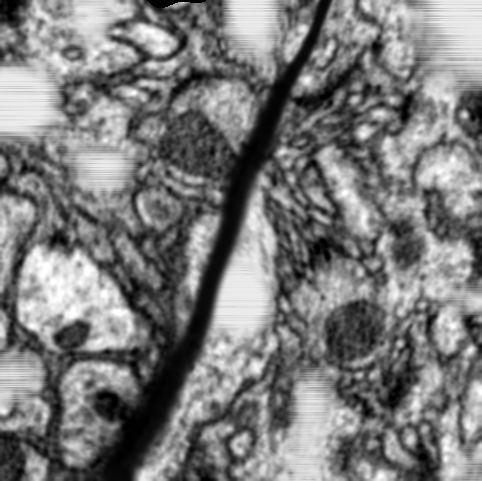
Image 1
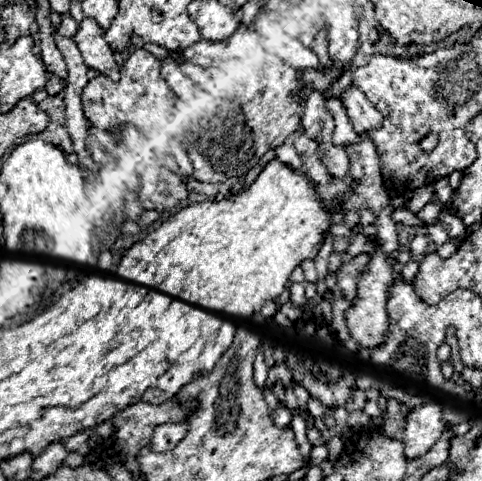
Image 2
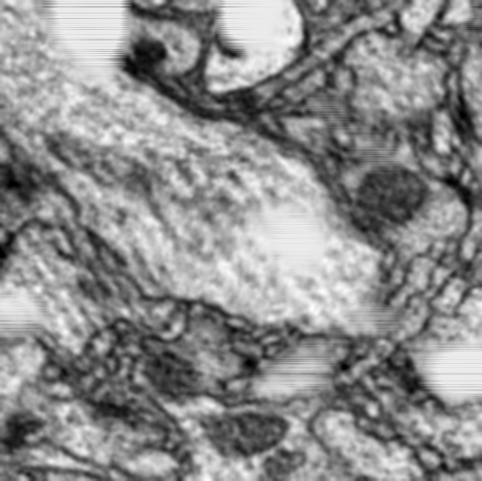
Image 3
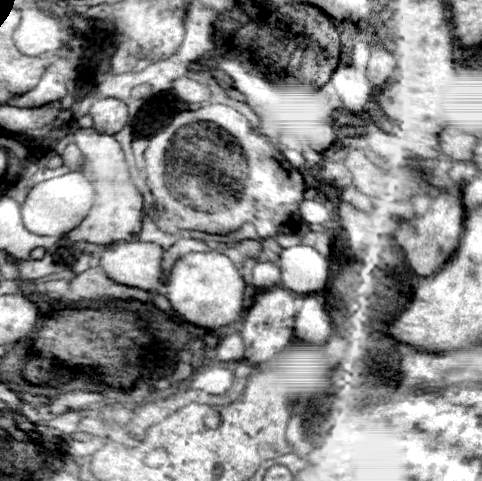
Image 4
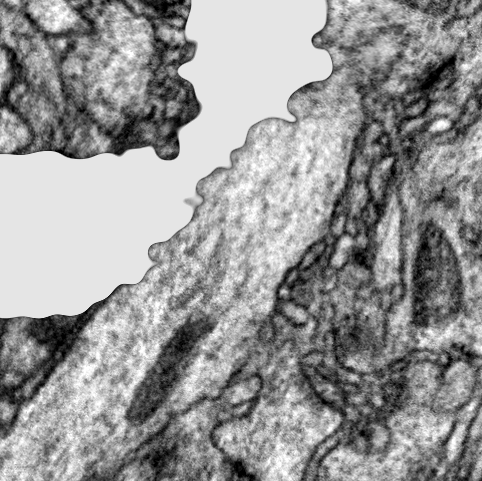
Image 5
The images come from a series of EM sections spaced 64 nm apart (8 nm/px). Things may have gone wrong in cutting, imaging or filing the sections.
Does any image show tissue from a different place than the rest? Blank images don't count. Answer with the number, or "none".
4

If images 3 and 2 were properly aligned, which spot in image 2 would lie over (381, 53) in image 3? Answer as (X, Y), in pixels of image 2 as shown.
(106, 94)

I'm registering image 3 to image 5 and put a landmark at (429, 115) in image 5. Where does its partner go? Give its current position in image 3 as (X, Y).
(378, 393)

